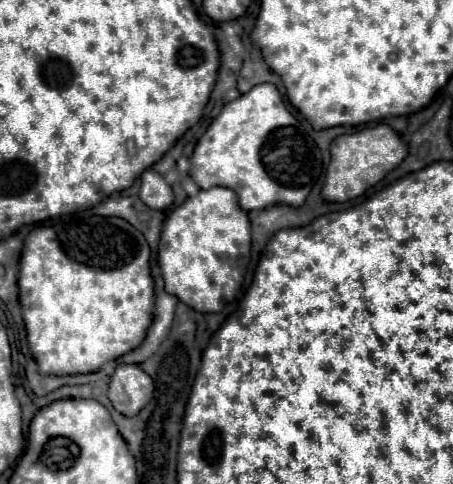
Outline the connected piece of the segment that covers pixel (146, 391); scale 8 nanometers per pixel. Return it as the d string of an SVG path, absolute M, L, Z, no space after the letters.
M119 365L109 381L109 401L125 417L135 417L151 401L153 391L153 379L139 365Z

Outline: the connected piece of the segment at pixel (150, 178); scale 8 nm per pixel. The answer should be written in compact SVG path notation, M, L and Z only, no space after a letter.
M155 169L143 171L139 197L151 209L167 209L173 203L173 191L169 183Z

